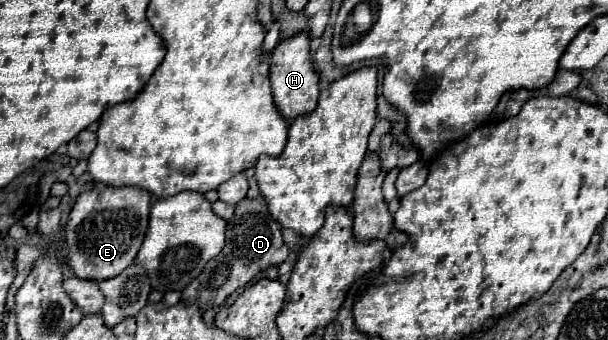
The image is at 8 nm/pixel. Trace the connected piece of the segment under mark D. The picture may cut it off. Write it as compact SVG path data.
M243 199L241 203L235 205L233 217L227 221L227 235L225 235L225 247L217 257L213 257L205 267L199 277L189 283L183 291L183 299L189 301L189 295L193 297L191 301L203 303L203 307L211 307L213 299L221 299L221 303L237 289L243 289L249 285L255 275L261 269L267 269L271 265L279 265L287 259L289 247L283 243L281 237L281 225L271 217L267 211L267 201L265 199Z

